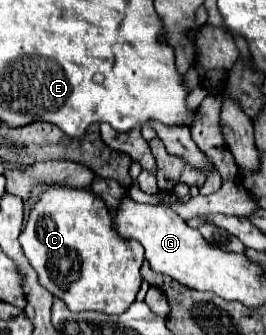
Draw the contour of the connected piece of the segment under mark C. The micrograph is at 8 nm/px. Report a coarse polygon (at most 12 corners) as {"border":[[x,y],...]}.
{"border":[[46,188],[20,244],[72,312],[122,314],[144,248],[88,188]]}

